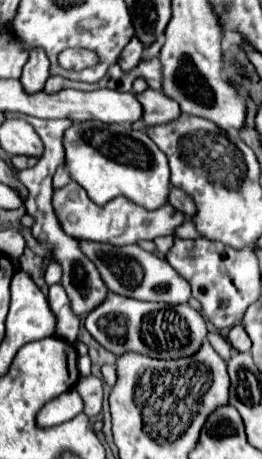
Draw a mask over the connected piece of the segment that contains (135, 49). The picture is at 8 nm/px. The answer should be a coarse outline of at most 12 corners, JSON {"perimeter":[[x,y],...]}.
{"perimeter":[[136,37],[124,47],[118,65],[134,69],[142,59],[142,43]]}

